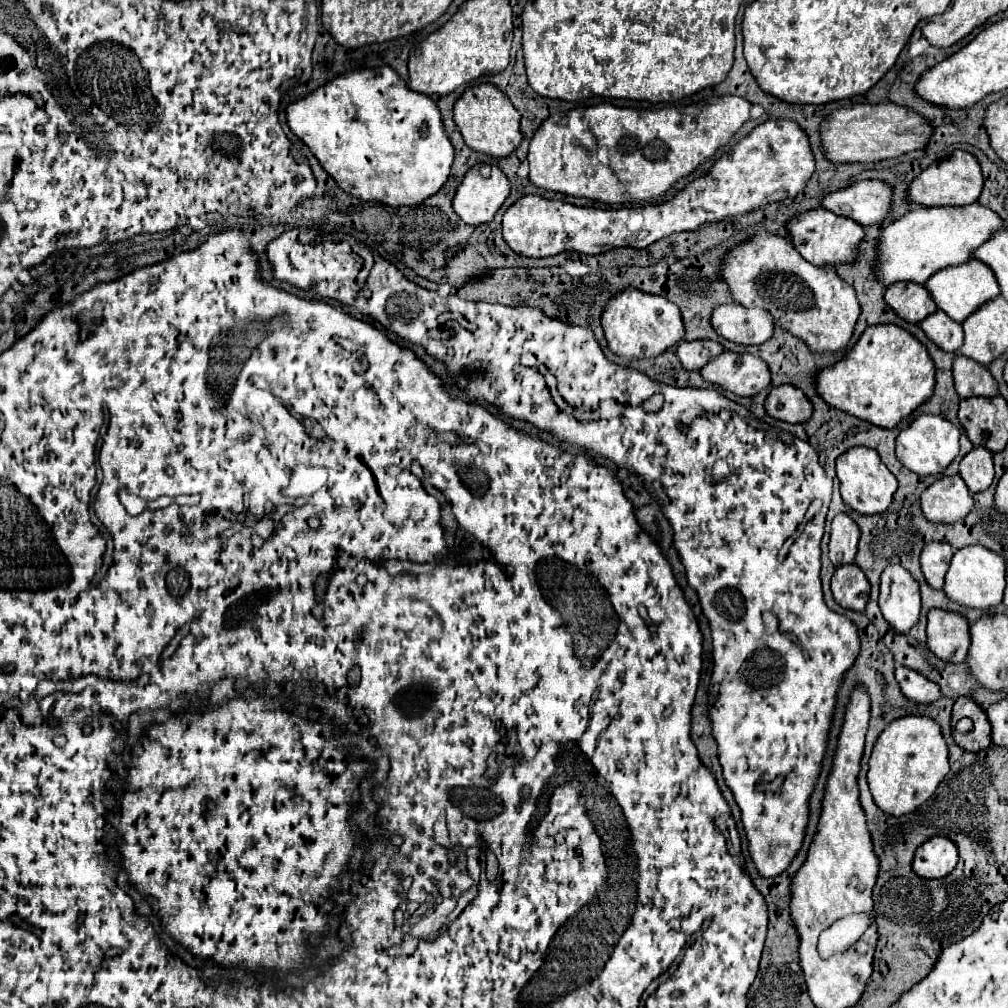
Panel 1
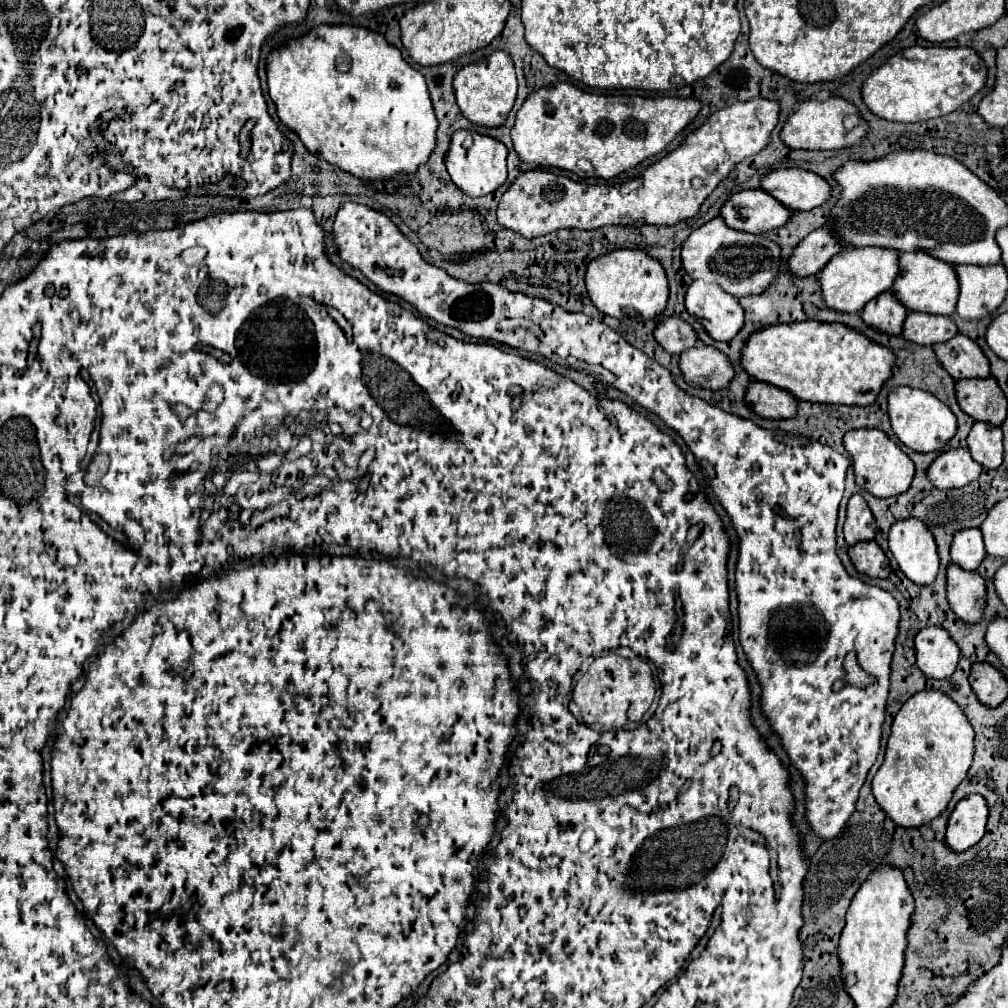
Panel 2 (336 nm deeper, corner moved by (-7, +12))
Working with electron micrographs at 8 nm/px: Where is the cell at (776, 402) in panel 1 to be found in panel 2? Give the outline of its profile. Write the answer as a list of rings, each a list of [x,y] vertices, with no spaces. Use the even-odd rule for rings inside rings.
[[[752,382],[746,392],[746,402],[762,418],[792,418],[798,408],[792,392],[768,382]]]

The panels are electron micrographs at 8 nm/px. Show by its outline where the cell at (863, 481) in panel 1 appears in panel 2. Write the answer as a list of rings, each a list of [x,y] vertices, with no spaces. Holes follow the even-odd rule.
[[[878,428],[850,430],[844,436],[844,448],[852,456],[856,484],[876,498],[890,498],[906,492],[914,478],[914,462]]]

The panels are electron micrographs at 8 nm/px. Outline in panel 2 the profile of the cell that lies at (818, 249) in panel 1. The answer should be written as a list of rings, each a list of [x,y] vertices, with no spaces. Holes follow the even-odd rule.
[[[744,190],[734,194],[722,206],[722,218],[730,228],[746,230],[750,234],[766,234],[788,224],[794,210],[774,200],[764,190]]]

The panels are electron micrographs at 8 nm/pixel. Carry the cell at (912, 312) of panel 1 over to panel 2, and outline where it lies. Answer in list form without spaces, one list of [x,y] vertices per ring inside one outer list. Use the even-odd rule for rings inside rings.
[[[890,290],[886,294],[878,294],[878,298],[870,300],[862,312],[862,320],[866,324],[872,324],[892,336],[898,336],[902,332],[906,316],[908,316],[906,306]]]

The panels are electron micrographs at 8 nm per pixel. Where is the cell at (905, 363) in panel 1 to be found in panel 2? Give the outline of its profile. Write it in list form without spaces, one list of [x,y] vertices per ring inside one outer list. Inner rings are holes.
[[[814,320],[768,326],[752,334],[742,352],[742,366],[754,380],[788,388],[798,400],[846,406],[874,404],[884,382],[892,378],[896,360],[894,350],[846,324]]]

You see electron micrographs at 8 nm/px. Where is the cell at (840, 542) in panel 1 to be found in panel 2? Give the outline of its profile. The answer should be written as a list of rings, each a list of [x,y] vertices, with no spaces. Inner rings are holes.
[[[854,494],[848,502],[846,510],[846,522],[844,522],[844,538],[850,546],[864,542],[864,540],[874,540],[876,532],[876,522],[866,506],[864,498],[860,494]]]

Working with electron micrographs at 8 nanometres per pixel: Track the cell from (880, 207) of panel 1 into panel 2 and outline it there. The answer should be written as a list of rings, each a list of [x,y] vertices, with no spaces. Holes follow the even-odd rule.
[[[802,168],[772,170],[760,188],[792,210],[818,208],[832,196],[832,186],[822,176]]]

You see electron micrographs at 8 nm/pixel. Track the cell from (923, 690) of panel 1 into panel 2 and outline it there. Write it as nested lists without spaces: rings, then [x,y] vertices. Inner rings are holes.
[[[938,626],[922,628],[914,638],[914,650],[918,668],[924,672],[924,676],[934,680],[950,678],[960,658],[956,642]]]

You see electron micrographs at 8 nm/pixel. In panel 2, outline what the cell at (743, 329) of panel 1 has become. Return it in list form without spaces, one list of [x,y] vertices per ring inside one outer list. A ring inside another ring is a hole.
[[[694,280],[686,292],[686,310],[700,320],[714,340],[730,340],[744,326],[744,310],[718,284]]]

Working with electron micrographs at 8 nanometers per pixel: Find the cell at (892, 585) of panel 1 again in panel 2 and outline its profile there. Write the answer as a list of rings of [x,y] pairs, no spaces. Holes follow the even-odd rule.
[[[898,520],[888,534],[888,546],[900,570],[918,586],[928,586],[938,574],[934,536],[918,520]]]

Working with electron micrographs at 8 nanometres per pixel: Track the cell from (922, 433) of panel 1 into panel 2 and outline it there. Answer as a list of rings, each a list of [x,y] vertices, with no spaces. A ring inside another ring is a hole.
[[[908,386],[894,388],[888,396],[888,414],[890,414],[892,430],[898,436],[898,440],[908,448],[912,448],[914,452],[942,450],[948,444],[948,440],[956,434],[958,428],[952,410],[934,394],[918,388],[908,388]]]

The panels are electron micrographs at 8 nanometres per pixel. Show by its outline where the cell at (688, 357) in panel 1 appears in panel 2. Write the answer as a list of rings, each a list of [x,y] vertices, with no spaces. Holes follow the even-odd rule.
[[[676,316],[658,322],[654,336],[660,342],[660,346],[670,354],[682,354],[684,350],[694,348],[700,342],[694,328],[688,322],[678,320]]]

